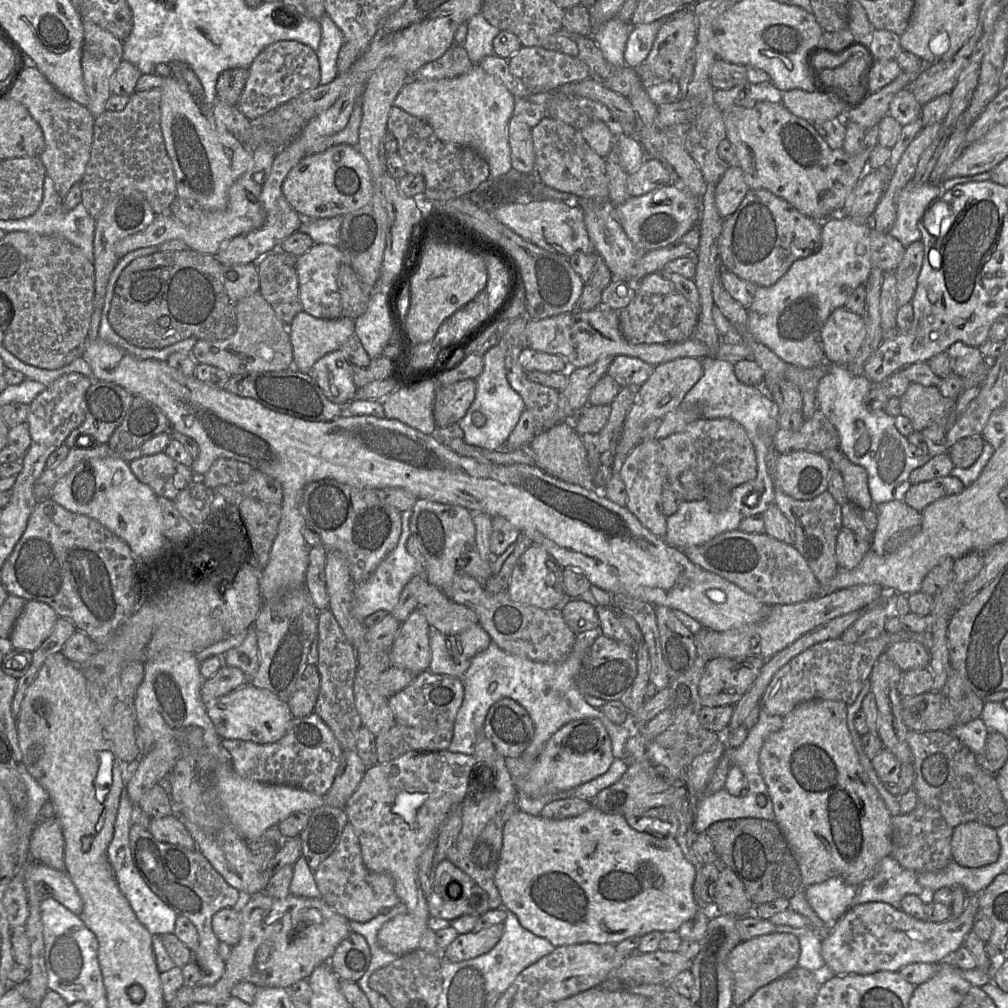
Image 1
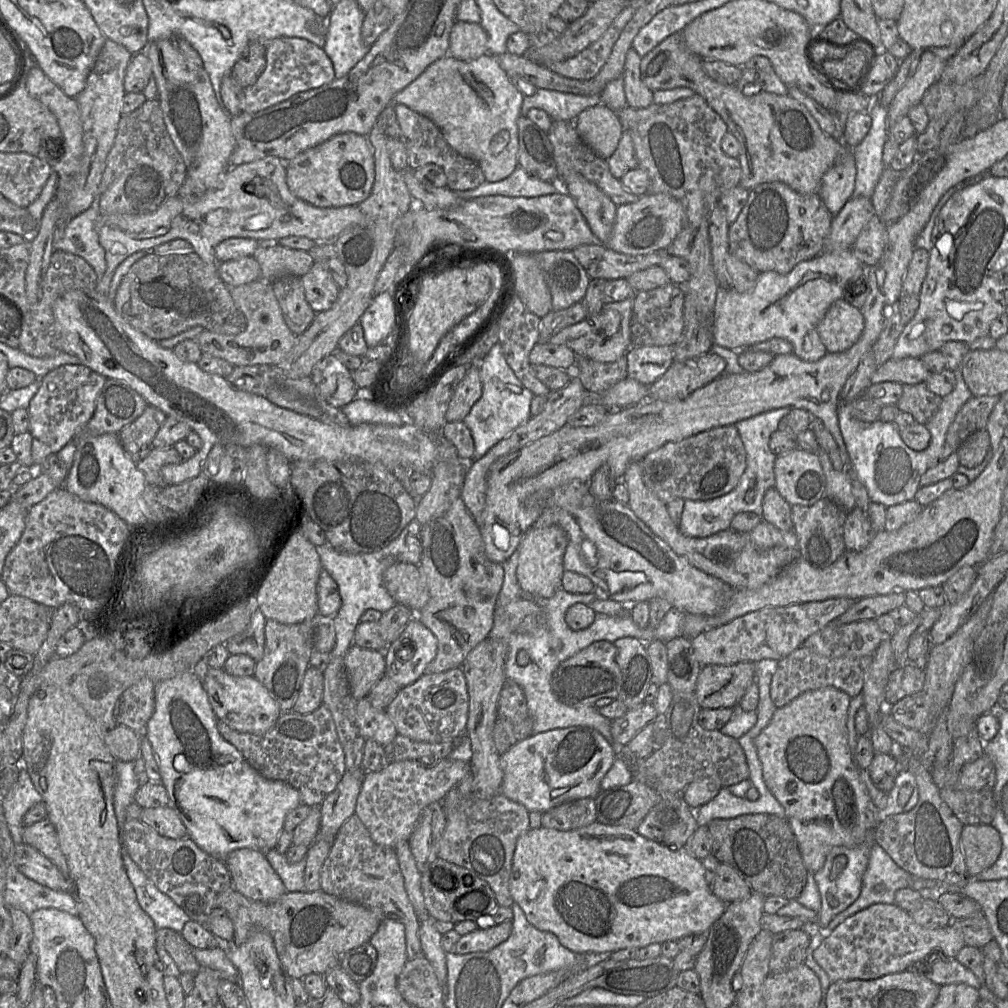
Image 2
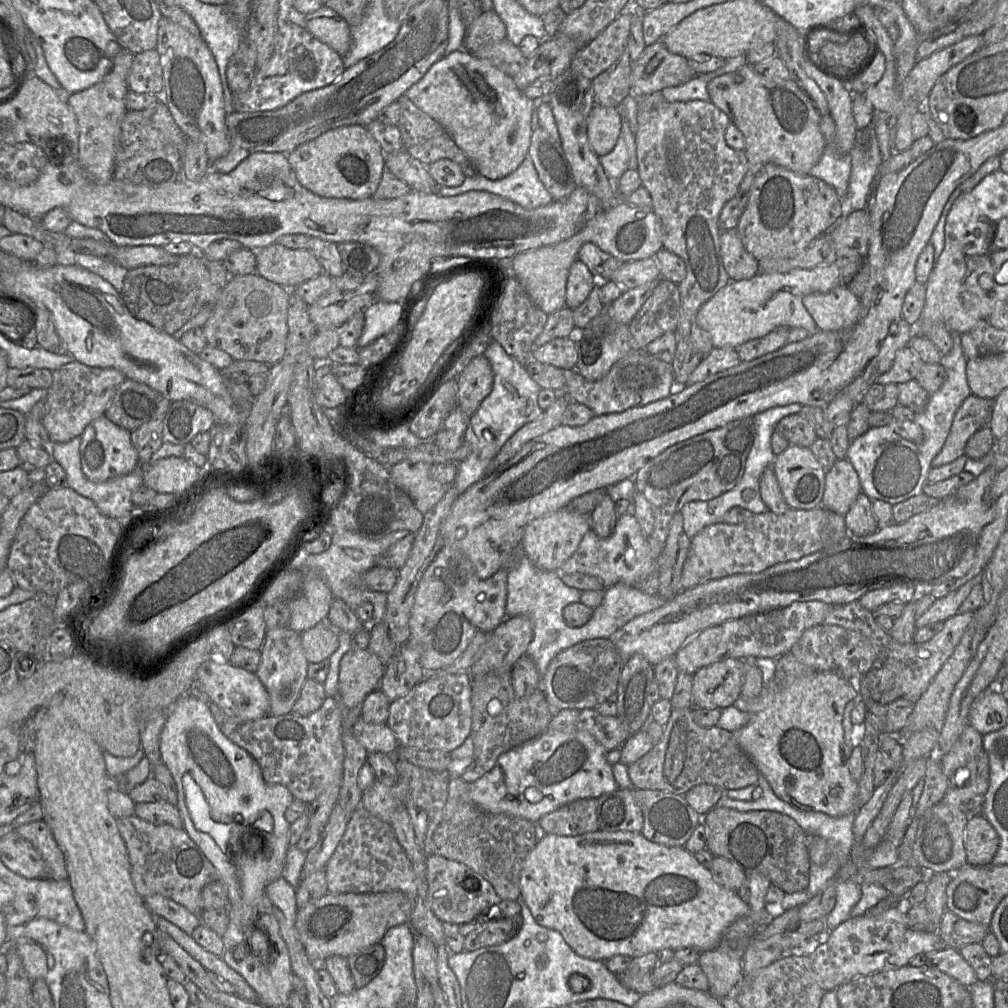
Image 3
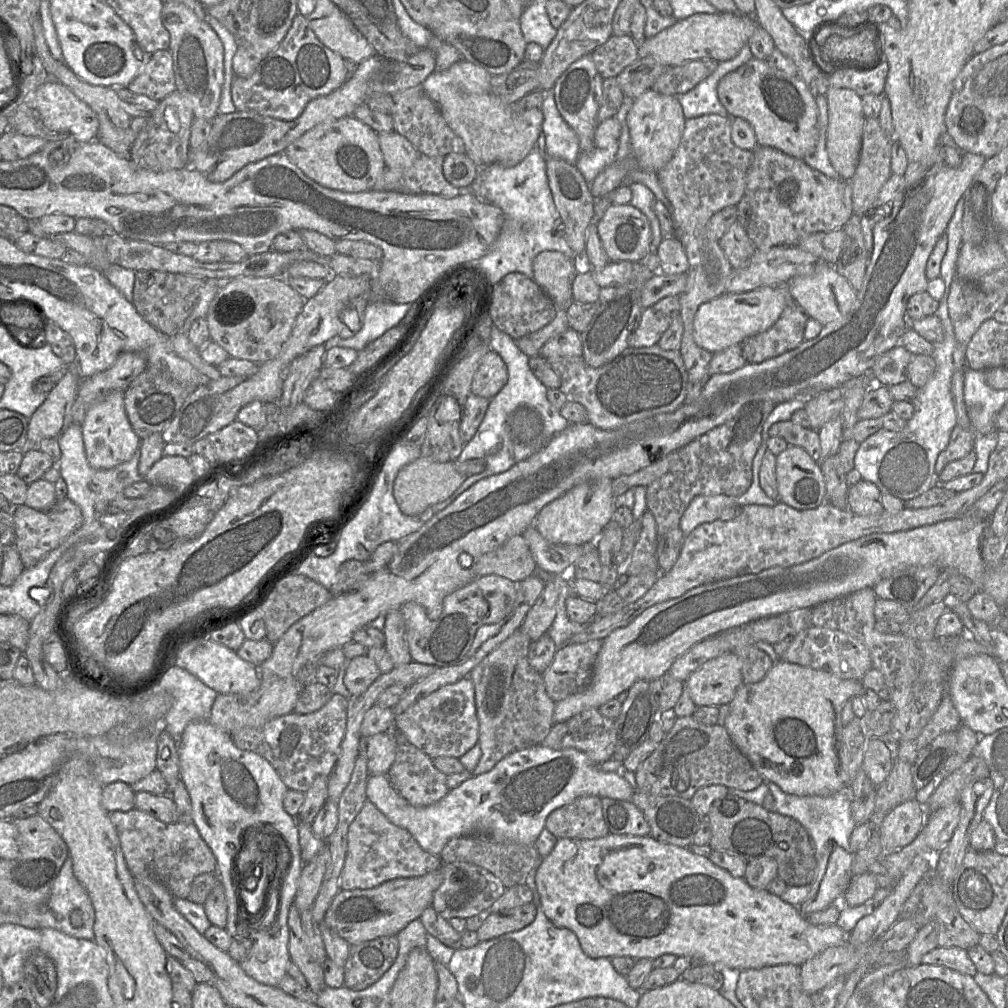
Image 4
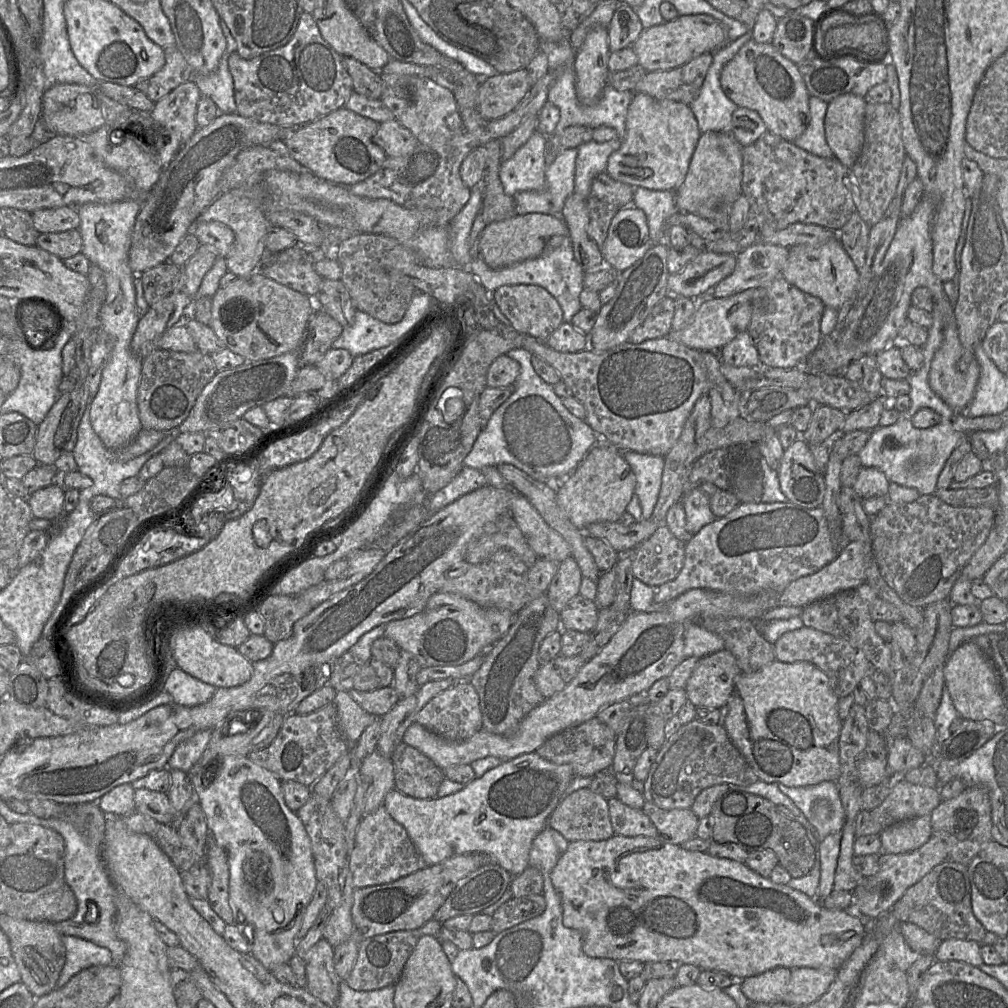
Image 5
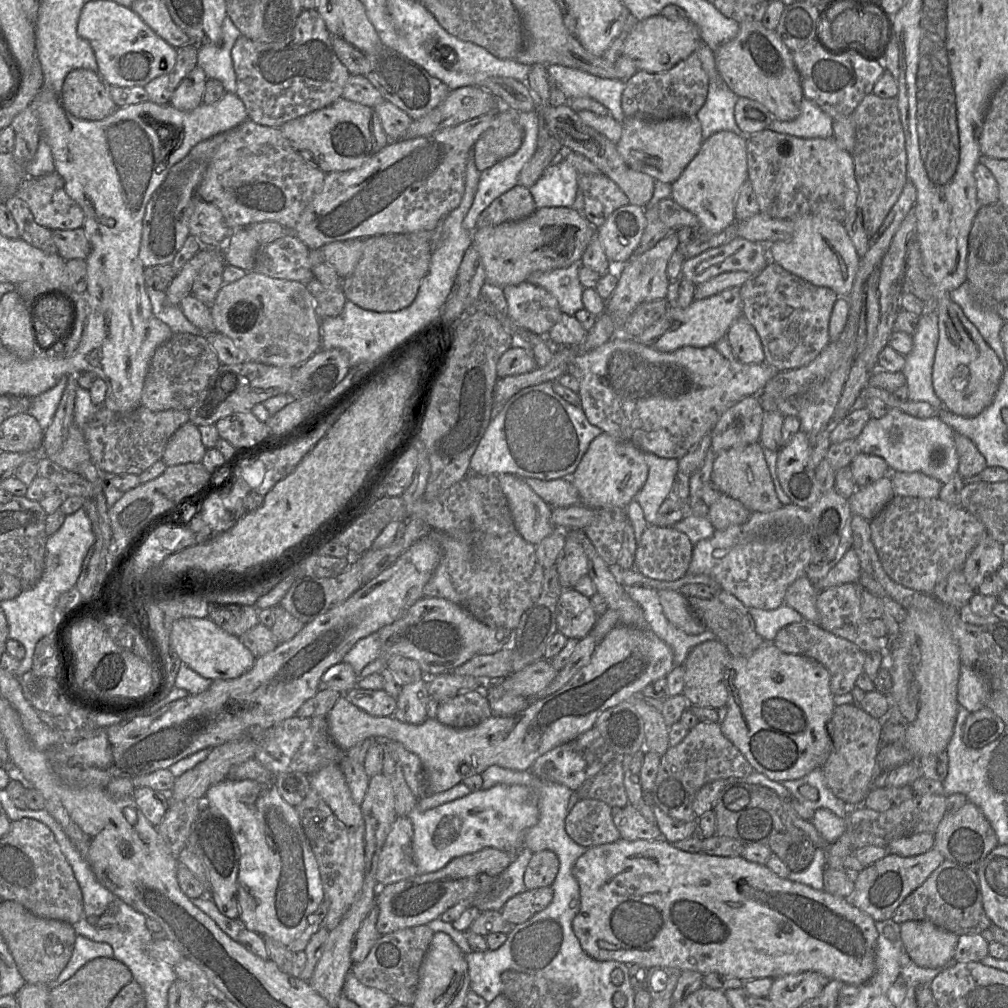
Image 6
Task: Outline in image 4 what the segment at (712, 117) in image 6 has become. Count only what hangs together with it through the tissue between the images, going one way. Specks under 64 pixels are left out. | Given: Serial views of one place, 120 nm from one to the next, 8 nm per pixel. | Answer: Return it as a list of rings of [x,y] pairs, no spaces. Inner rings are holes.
[[[749,44],[742,47],[731,60],[719,62],[716,70],[698,83],[690,91],[676,96],[683,109],[685,119],[706,114],[729,116],[717,95],[717,86],[721,78],[736,70],[753,58]]]

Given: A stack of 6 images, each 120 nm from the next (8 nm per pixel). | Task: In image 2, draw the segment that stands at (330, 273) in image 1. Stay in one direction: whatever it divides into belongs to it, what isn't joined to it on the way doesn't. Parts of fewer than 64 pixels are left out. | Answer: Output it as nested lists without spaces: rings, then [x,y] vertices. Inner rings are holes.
[[[314,262],[300,280],[306,300],[316,313],[330,309],[338,299],[340,288],[321,263]]]

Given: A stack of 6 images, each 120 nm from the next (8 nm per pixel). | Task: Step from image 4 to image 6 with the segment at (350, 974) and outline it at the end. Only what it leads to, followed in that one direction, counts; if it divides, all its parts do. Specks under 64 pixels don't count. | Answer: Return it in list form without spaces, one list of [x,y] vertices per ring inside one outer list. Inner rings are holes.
[[[418,925],[381,935],[366,958],[353,965],[351,973],[365,986],[389,994],[397,1003],[412,1005],[418,987],[419,970],[434,933],[428,925]]]

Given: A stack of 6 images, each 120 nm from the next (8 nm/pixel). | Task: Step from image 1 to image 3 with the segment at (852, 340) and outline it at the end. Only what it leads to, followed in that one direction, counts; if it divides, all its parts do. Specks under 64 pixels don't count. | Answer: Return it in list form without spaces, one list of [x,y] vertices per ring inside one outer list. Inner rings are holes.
[[[841,285],[826,293],[808,294],[804,296],[803,304],[820,331],[849,328],[860,314],[859,298]]]

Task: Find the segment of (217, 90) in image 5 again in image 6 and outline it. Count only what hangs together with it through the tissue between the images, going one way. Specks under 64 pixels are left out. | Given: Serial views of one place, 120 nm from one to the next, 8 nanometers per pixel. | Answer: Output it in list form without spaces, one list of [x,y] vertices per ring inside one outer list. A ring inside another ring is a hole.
[[[226,15],[222,23],[219,41],[203,43],[198,48],[197,66],[203,69],[207,79],[221,81],[225,92],[236,92],[236,74],[232,64],[231,50],[241,35],[231,18]]]

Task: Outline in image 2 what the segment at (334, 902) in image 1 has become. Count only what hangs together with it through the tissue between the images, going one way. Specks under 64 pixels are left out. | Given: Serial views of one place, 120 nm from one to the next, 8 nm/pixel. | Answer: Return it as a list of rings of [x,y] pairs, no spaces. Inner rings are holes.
[[[356,814],[339,829],[322,866],[320,882],[321,890],[327,894],[402,922],[405,925],[408,959],[423,954],[419,938],[421,920],[405,889],[396,849],[375,843]]]

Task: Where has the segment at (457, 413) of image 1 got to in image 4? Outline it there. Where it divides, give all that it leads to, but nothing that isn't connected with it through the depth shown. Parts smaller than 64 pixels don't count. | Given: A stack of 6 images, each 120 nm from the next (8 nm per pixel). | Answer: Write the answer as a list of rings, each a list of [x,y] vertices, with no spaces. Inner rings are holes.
[[[495,351],[487,352],[479,362],[471,384],[471,394],[492,399],[508,381],[507,365]]]

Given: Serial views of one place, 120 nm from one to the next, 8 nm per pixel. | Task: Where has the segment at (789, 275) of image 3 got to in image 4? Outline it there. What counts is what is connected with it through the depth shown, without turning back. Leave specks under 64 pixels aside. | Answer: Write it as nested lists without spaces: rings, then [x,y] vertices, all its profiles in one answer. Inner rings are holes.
[[[787,284],[761,286],[742,293],[724,293],[698,308],[693,323],[695,343],[712,354],[742,344],[747,338],[769,329],[793,301]]]

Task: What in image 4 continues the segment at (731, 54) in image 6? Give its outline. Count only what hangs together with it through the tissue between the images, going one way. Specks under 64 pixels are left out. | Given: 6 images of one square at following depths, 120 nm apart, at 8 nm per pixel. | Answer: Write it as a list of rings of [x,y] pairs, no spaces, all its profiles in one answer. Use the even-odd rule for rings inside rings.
[[[753,57],[720,79],[717,86],[717,95],[731,118],[743,118],[750,123],[759,146],[773,147],[787,155],[803,160],[815,151],[818,141],[815,96],[799,76],[789,76],[770,67],[766,60]]]

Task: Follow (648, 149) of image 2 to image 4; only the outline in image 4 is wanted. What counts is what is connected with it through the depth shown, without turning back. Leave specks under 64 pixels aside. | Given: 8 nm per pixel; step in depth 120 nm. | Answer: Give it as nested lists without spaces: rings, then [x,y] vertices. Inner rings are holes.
[[[706,114],[686,119],[680,144],[673,157],[656,172],[659,183],[670,203],[670,214],[674,224],[674,234],[683,245],[689,267],[686,272],[687,282],[679,295],[680,316],[683,322],[683,335],[679,352],[682,356],[688,379],[705,383],[710,377],[709,363],[713,354],[699,347],[693,337],[694,317],[700,305],[725,293],[726,282],[732,273],[732,267],[718,241],[713,241],[706,234],[706,224],[719,210],[728,206],[736,206],[745,194],[746,175],[753,160],[753,151],[737,147],[731,139],[730,116]]]

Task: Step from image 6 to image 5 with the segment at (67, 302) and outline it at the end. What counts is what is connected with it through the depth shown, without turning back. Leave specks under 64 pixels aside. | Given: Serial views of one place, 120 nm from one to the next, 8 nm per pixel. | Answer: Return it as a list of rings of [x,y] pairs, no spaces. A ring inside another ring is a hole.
[[[25,303],[16,309],[15,317],[25,342],[32,348],[41,348],[45,337],[54,329],[56,314],[43,303]]]

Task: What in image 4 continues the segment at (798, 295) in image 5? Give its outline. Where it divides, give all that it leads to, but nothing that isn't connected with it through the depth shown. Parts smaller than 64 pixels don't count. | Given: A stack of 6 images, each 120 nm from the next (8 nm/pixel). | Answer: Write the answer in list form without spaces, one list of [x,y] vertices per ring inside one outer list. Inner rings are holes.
[[[796,302],[787,305],[769,329],[747,338],[741,344],[747,363],[760,363],[798,347],[805,341],[808,320],[808,315]]]

